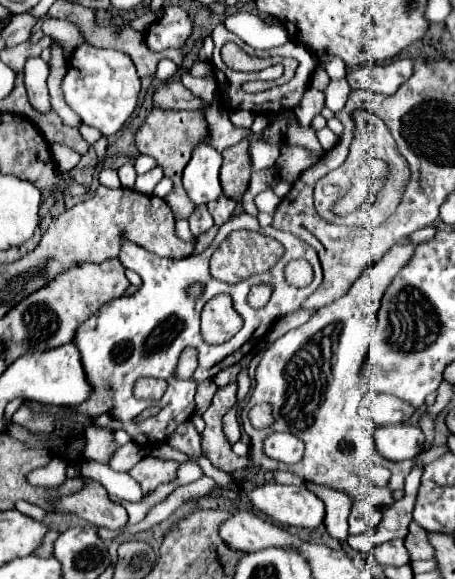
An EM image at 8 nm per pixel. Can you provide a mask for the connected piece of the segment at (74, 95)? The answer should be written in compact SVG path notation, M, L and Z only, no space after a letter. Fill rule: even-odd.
M87 42L75 48L73 62L63 78L63 96L71 110L77 112L85 124L101 130L107 138L111 138L135 110L139 88L141 84L135 74L135 64L127 54L113 48L95 48Z

